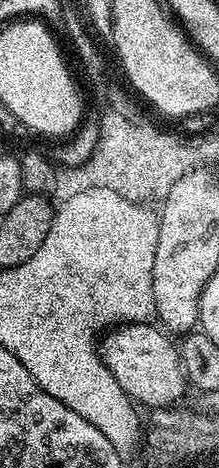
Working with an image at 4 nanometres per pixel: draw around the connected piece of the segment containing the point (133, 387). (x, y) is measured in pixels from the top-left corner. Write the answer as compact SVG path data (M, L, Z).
M130 322L115 327L105 337L100 348L106 364L130 399L139 405L147 404L150 408L162 410L182 400L181 396L188 389L188 377L183 371L184 360L178 357L173 342L169 340L171 337L161 327L154 326L150 322Z

